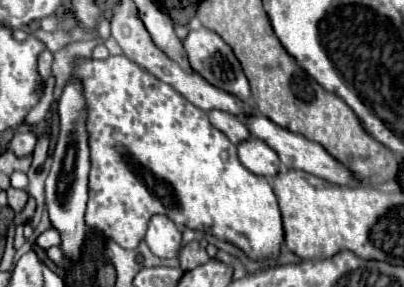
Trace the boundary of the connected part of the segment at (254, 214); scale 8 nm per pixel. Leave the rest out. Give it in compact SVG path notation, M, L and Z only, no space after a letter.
M118 55L118 57L108 57L104 61L100 59L84 59L84 61L78 61L76 67L74 67L74 73L72 73L72 79L78 79L82 81L82 89L84 89L84 99L86 99L86 111L88 111L88 121L86 121L86 131L88 131L88 147L90 147L90 183L88 183L88 209L86 209L86 225L88 227L94 227L98 231L102 231L106 237L114 239L120 247L124 249L136 249L138 243L144 239L144 233L146 233L146 227L148 227L148 221L152 215L166 215L168 219L172 219L176 225L184 225L188 229L207 231L212 233L214 237L218 239L224 239L224 241L230 241L234 245L238 245L248 257L252 259L264 259L264 257L278 257L280 253L280 245L282 245L282 217L280 217L280 211L278 211L278 201L276 201L276 195L268 183L266 177L262 175L254 175L252 171L248 171L238 155L236 155L236 145L228 141L228 137L214 129L208 121L208 115L194 107L188 99L184 99L182 95L178 95L178 91L174 91L170 85L162 83L160 79L154 79L154 75L150 75L146 69L138 67L134 61L130 61L126 55Z

